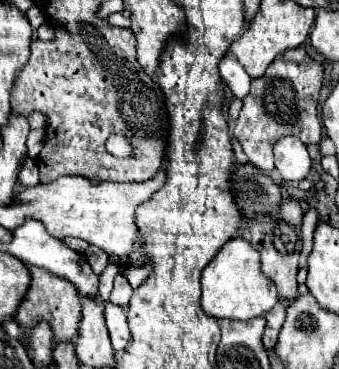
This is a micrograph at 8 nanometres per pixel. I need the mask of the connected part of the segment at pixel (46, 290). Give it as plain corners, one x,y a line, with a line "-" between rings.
28,267
32,271
32,287
30,287
30,295
24,299
24,303
18,309
16,315
16,323
28,331
30,327
38,325
40,321
46,321
52,327
52,343
54,347
58,343
66,343
66,341
74,341
78,337
78,329
80,329
80,321
82,321
82,299
76,291
76,287
72,287
72,283
68,283
66,279
58,279
56,275
48,275
48,271
40,271
38,267

